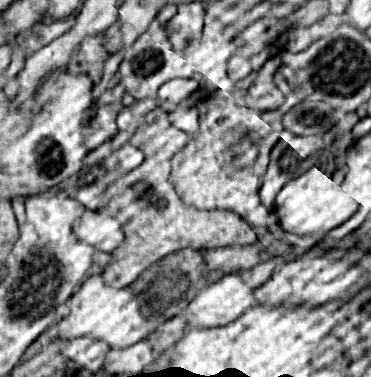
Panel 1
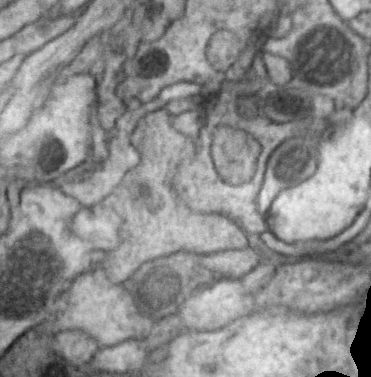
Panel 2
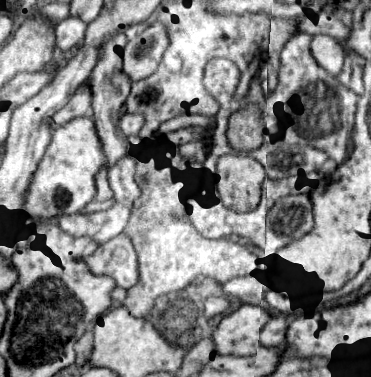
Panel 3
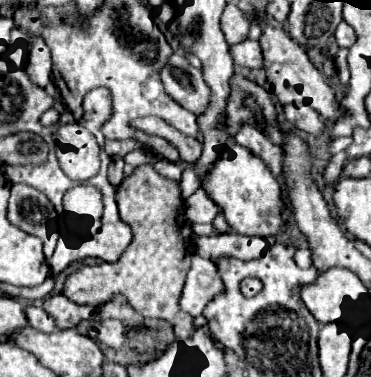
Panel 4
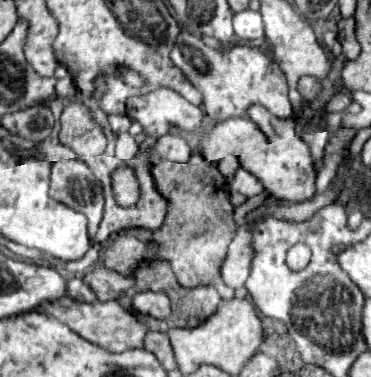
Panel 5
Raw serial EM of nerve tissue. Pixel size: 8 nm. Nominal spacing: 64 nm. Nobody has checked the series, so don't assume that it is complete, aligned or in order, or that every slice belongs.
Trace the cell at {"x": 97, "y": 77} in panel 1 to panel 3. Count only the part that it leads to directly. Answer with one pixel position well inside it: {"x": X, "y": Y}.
{"x": 79, "y": 106}

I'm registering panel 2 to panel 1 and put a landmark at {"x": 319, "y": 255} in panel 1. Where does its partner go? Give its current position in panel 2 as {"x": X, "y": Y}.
{"x": 310, "y": 266}

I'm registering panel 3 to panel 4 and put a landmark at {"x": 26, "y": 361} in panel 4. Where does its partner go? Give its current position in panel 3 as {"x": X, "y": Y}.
{"x": 293, "y": 369}

